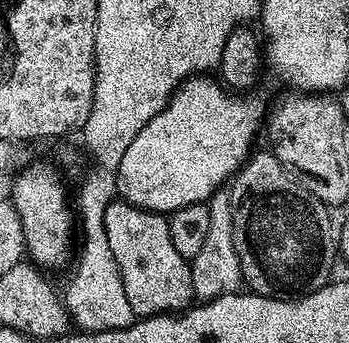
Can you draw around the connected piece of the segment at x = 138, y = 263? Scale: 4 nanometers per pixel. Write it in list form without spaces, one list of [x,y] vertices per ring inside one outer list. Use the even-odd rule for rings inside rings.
[[[115,199],[105,211],[103,226],[113,259],[117,259],[121,271],[121,283],[125,283],[129,307],[133,307],[136,318],[158,317],[160,313],[175,315],[196,300],[190,264],[174,249],[164,214]]]

